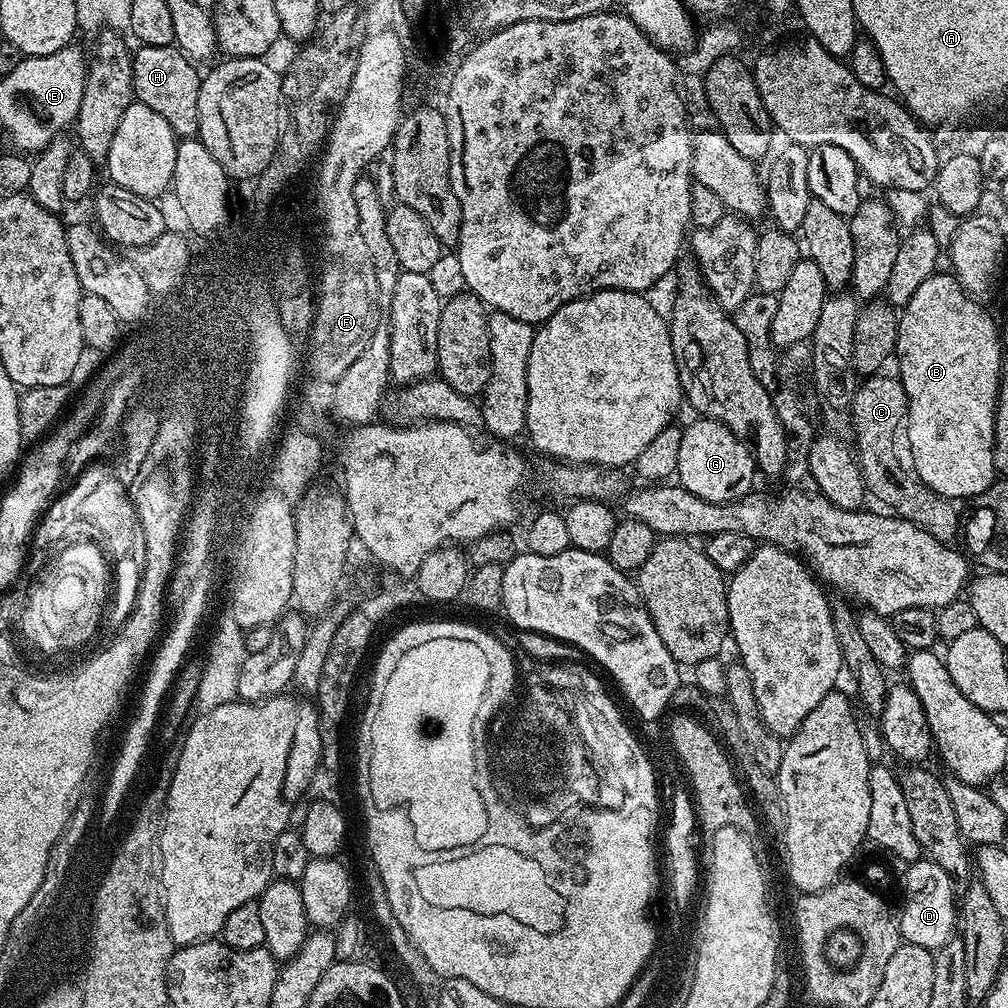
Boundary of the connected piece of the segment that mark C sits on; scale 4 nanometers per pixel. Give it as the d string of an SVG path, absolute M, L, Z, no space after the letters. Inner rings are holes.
M885 374L871 375L867 377L852 393L852 428L856 431L854 439L854 451L856 460L860 463L860 473L864 475L864 487L869 493L872 492L884 504L889 504L895 515L901 516L903 520L909 520L918 525L926 534L934 534L934 538L945 542L955 541L962 528L961 513L956 513L957 505L938 495L930 486L918 478L918 470L914 466L914 454L910 450L910 438L908 437L908 399L906 390L900 385L895 375Z

